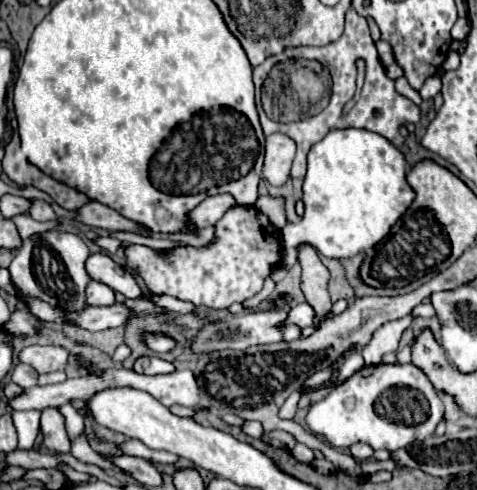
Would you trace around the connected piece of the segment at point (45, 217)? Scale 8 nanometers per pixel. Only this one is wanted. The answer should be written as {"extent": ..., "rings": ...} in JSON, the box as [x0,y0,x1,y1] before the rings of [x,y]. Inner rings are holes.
{"extent":[28,200,56,222],"rings":[[[32,200],[32,210],[28,212],[34,220],[38,222],[48,222],[48,220],[56,220],[56,214],[52,210],[52,206],[44,200]]]}

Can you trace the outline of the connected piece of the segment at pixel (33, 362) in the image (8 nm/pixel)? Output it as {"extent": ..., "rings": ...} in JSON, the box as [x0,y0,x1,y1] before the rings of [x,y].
{"extent":[18,346,70,374],"rings":[[[28,346],[18,352],[18,360],[30,364],[38,374],[64,370],[68,364],[70,352],[62,346]]]}

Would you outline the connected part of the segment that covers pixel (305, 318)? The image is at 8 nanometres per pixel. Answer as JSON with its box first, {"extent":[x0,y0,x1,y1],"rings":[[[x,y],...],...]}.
{"extent":[282,302,312,328],"rings":[[[306,302],[296,304],[294,308],[290,308],[288,318],[282,322],[282,326],[290,326],[290,324],[296,324],[300,328],[312,326],[312,308]]]}

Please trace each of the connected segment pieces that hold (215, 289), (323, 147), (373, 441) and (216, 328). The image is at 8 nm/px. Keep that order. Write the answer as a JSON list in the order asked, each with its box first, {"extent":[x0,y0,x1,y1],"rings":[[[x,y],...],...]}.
[{"extent":[124,206,282,308],"rings":[[[234,206],[218,220],[214,238],[206,246],[154,250],[130,244],[124,248],[124,256],[126,266],[144,280],[150,292],[170,294],[198,308],[228,308],[262,290],[264,280],[282,264],[282,240],[280,230],[276,230],[260,210],[254,206]]]},{"extent":[288,130,414,258],"rings":[[[332,130],[308,154],[306,212],[298,224],[290,224],[288,234],[296,236],[298,244],[312,244],[326,258],[352,258],[376,246],[412,200],[414,190],[406,182],[406,160],[396,146],[368,130]]]},{"extent":[306,364,444,450],"rings":[[[376,364],[360,368],[336,386],[328,398],[312,404],[306,414],[306,426],[340,450],[356,442],[366,442],[374,450],[400,450],[432,436],[442,416],[444,404],[420,368],[412,364]]]},{"extent":[190,310,284,354],"rings":[[[284,310],[276,312],[248,312],[242,316],[232,316],[226,312],[214,314],[214,322],[206,322],[194,338],[190,338],[190,350],[194,354],[208,354],[216,350],[246,350],[250,346],[260,344],[272,344],[282,338],[282,330],[276,330],[276,326],[284,320]]]}]

